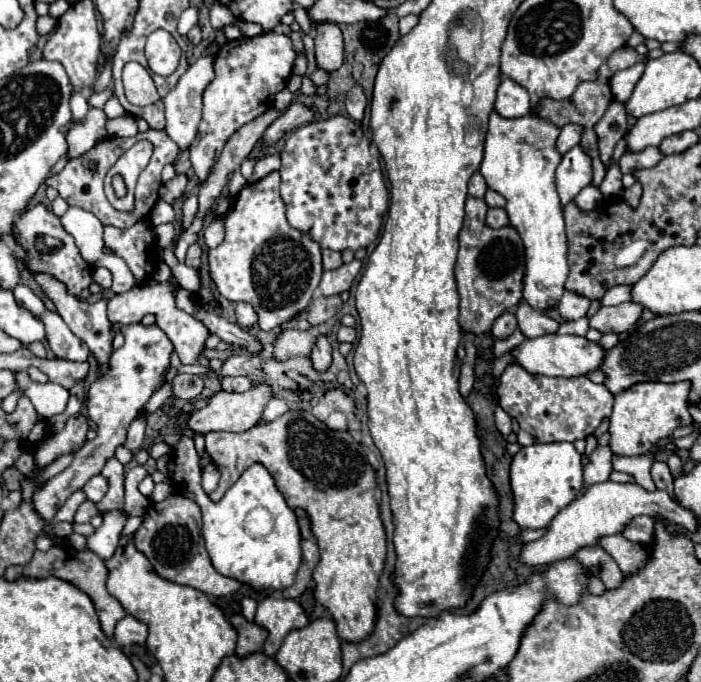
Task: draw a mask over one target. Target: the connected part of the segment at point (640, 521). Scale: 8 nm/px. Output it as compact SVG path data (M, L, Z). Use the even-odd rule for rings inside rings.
M636 516L624 526L622 536L628 538L630 542L650 544L652 532L654 532L654 518L652 516Z

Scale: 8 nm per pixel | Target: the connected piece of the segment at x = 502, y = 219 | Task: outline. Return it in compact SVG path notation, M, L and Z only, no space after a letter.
M492 208L488 210L488 216L486 216L486 224L490 228L502 228L508 224L508 214L504 208Z

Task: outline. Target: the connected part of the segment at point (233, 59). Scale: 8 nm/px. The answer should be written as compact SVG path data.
M262 32L254 38L240 38L238 42L226 42L220 46L220 50L214 56L214 80L208 84L204 90L204 112L198 128L198 136L190 146L190 160L194 166L194 172L200 180L206 180L206 174L210 172L210 166L216 162L220 156L226 140L246 122L254 120L258 114L264 114L274 106L274 94L286 88L286 80L292 74L292 64L294 64L296 52L292 46L292 40L286 34L276 34L276 32Z

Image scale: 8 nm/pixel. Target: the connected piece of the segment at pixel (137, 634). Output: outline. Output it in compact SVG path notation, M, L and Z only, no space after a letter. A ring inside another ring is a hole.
M134 616L122 618L116 626L116 632L114 632L114 640L116 640L118 646L130 644L130 642L144 644L146 636L148 636L148 626L144 622L140 622L138 618L134 618Z

